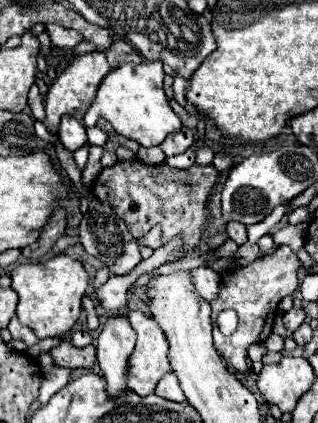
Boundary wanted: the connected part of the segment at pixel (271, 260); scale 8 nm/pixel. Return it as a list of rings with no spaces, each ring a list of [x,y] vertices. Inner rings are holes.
[[[281,245],[281,247],[277,247],[277,251],[273,255],[259,257],[255,263],[227,271],[221,277],[221,293],[219,293],[217,301],[211,301],[211,307],[213,307],[213,341],[215,341],[215,349],[221,353],[221,357],[225,359],[225,363],[229,367],[233,367],[241,373],[249,371],[247,349],[249,349],[249,345],[261,343],[271,335],[277,303],[297,289],[297,285],[299,285],[297,271],[299,269],[301,269],[301,263],[299,263],[297,255],[287,245]],[[223,309],[233,309],[239,315],[239,327],[229,337],[223,335],[217,327],[217,315]]]

